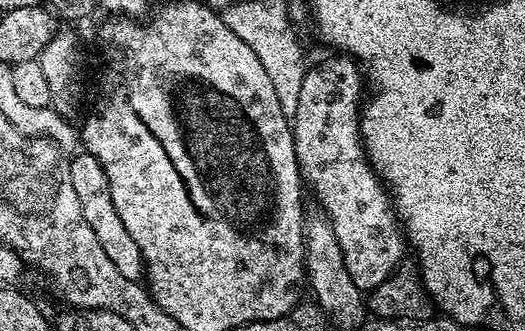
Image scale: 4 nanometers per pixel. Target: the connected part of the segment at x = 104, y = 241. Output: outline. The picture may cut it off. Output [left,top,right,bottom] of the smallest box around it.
[69,152,145,282]

